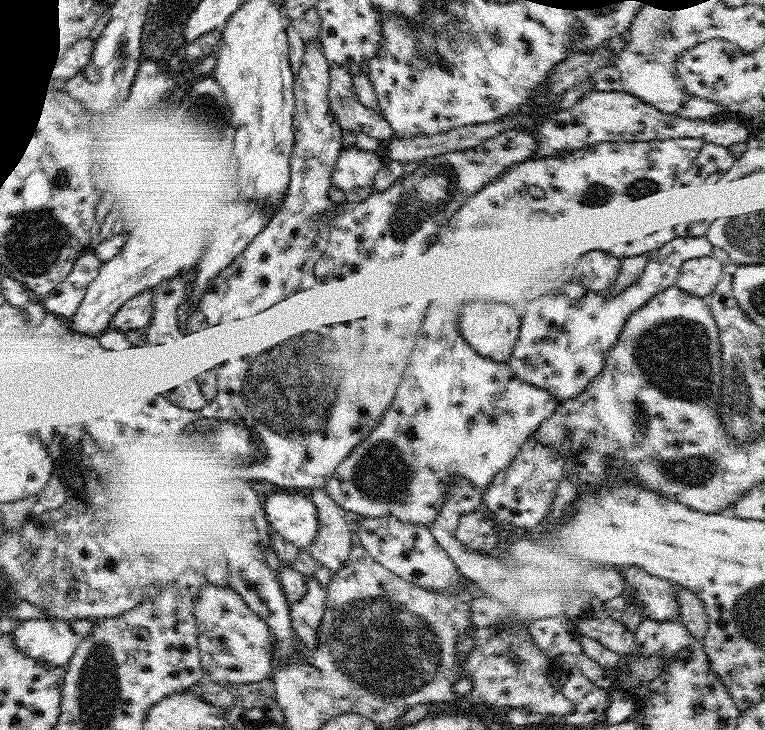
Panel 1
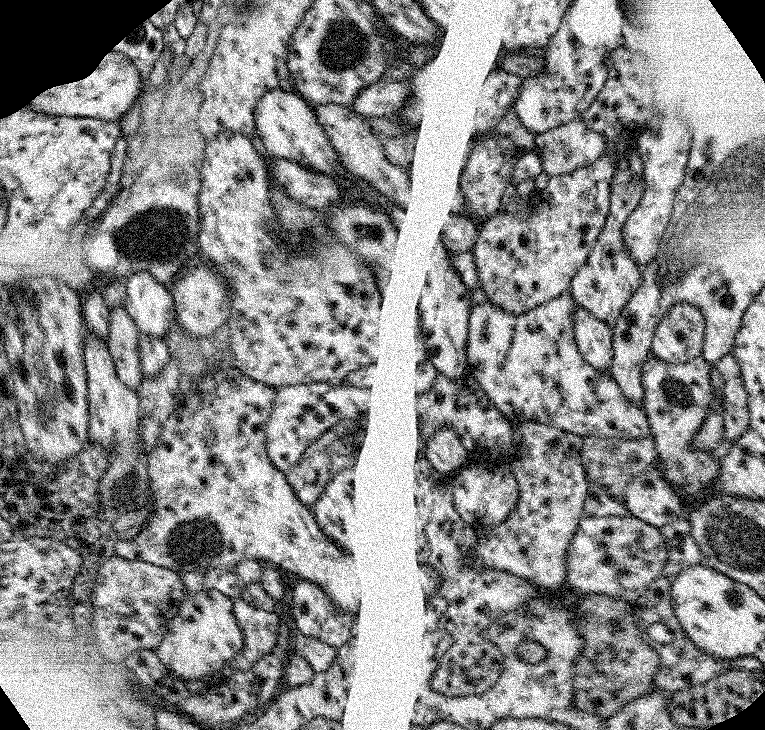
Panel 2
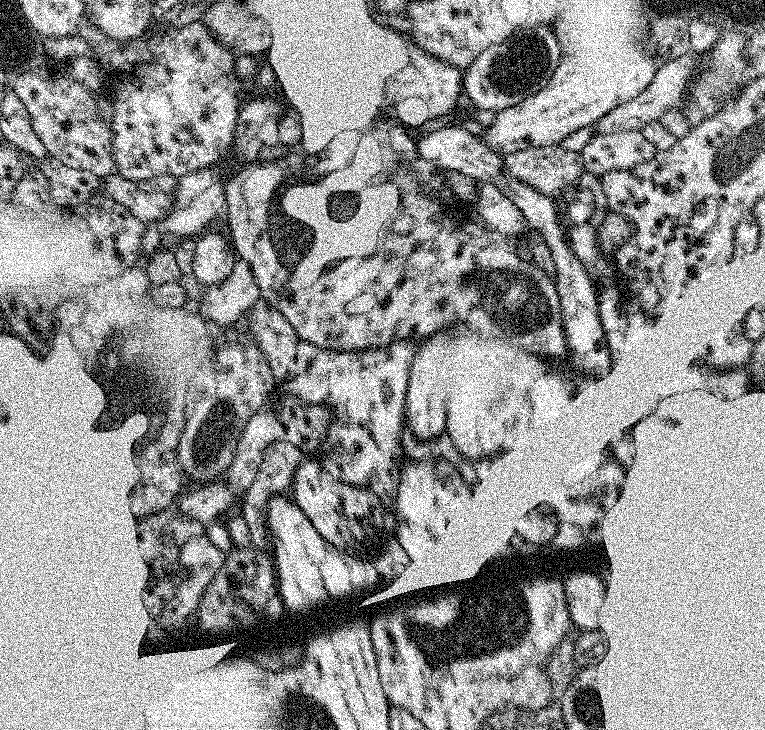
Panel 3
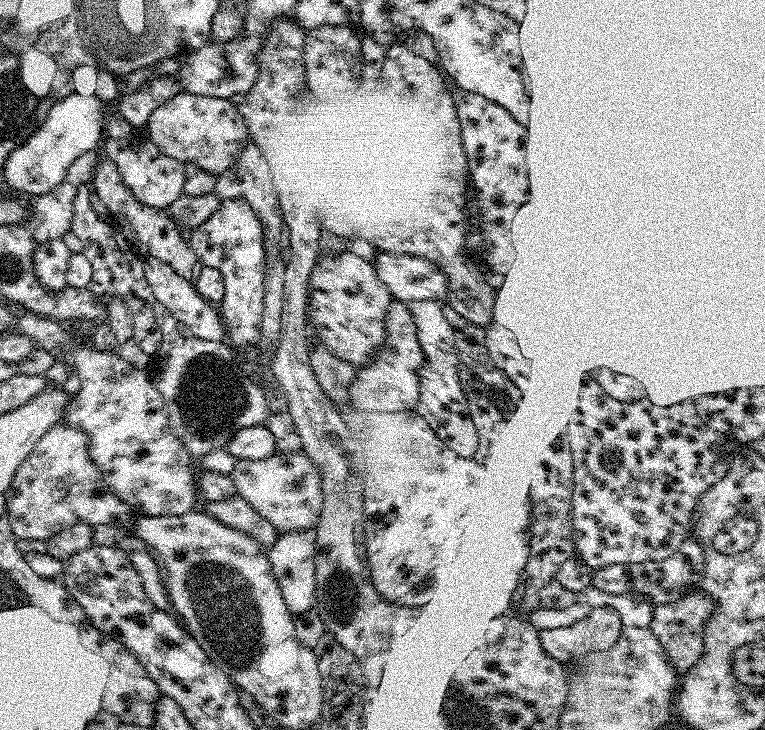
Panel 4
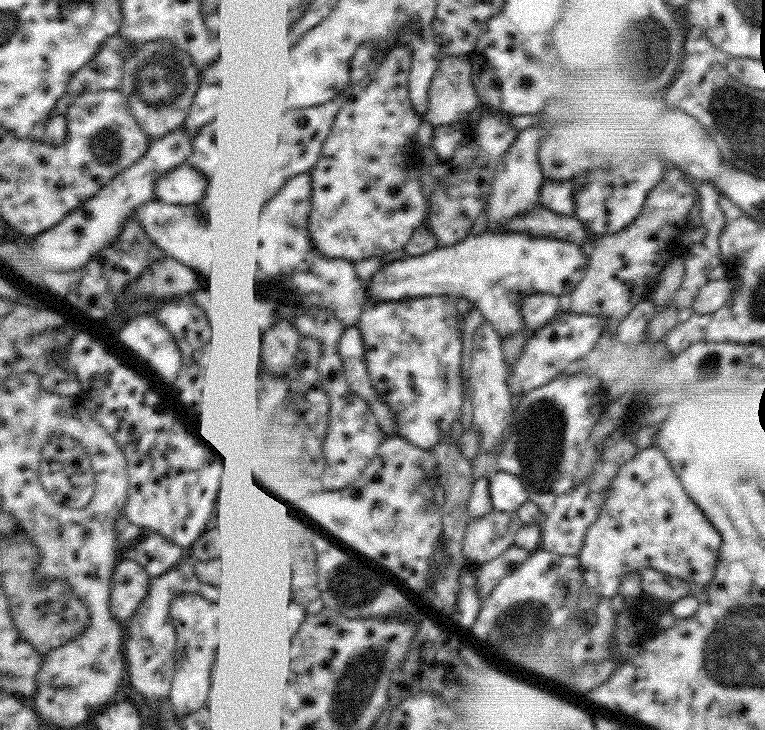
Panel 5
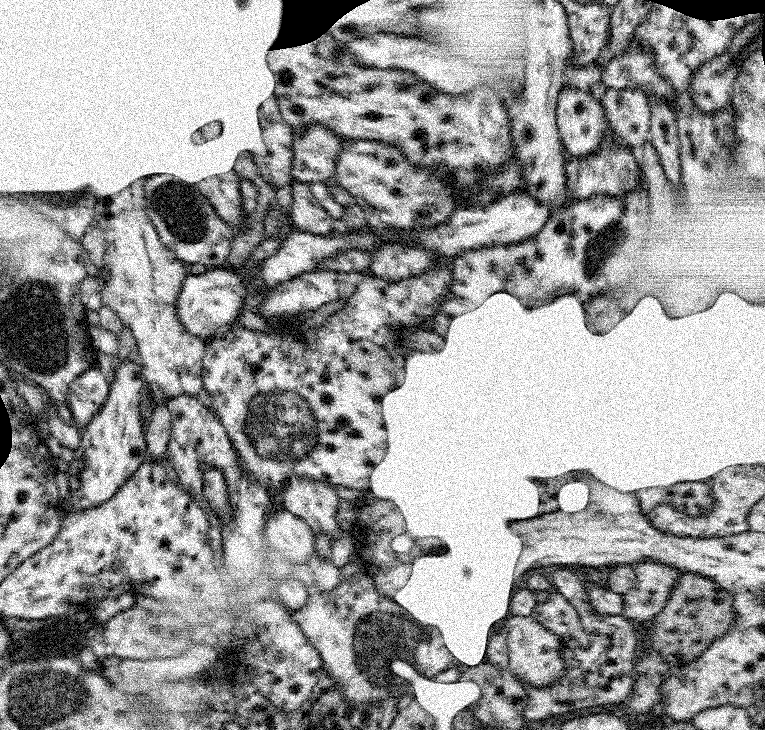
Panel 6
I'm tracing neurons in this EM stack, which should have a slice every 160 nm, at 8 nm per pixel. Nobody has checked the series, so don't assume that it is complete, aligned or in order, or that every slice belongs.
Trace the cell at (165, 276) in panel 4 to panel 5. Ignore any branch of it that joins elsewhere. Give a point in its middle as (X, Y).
(547, 355)

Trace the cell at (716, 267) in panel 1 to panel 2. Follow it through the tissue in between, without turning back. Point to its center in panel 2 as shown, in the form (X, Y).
(651, 500)

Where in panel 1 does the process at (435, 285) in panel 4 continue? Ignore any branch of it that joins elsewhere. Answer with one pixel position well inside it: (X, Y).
(445, 414)

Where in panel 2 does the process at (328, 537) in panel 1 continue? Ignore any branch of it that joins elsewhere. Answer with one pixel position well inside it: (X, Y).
(202, 302)

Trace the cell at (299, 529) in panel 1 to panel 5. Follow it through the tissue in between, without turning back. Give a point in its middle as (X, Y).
(507, 492)

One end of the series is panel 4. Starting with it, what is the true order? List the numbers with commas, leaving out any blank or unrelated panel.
4, 5, 2, 6, 3, 1

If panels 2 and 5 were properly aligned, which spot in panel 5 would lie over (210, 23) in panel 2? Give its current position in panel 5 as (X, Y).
(686, 271)

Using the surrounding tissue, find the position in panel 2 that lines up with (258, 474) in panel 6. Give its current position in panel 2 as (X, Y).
(183, 253)

